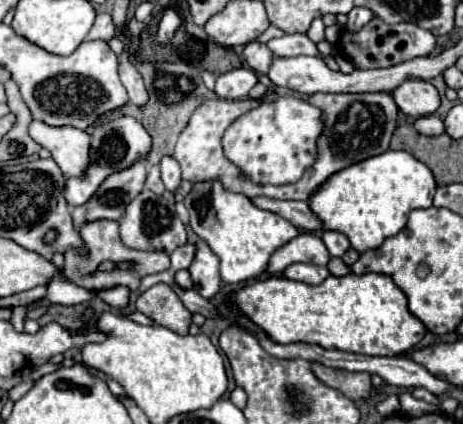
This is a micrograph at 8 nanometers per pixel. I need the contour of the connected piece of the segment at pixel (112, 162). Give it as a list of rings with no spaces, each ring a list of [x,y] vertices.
[[[119,116],[115,120],[97,120],[93,124],[93,134],[91,134],[91,148],[89,148],[89,164],[83,172],[83,176],[67,178],[65,180],[65,200],[71,206],[81,206],[85,204],[97,188],[103,184],[107,176],[113,172],[121,172],[131,168],[135,162],[145,160],[151,152],[151,136],[143,128],[143,124],[135,116]]]

